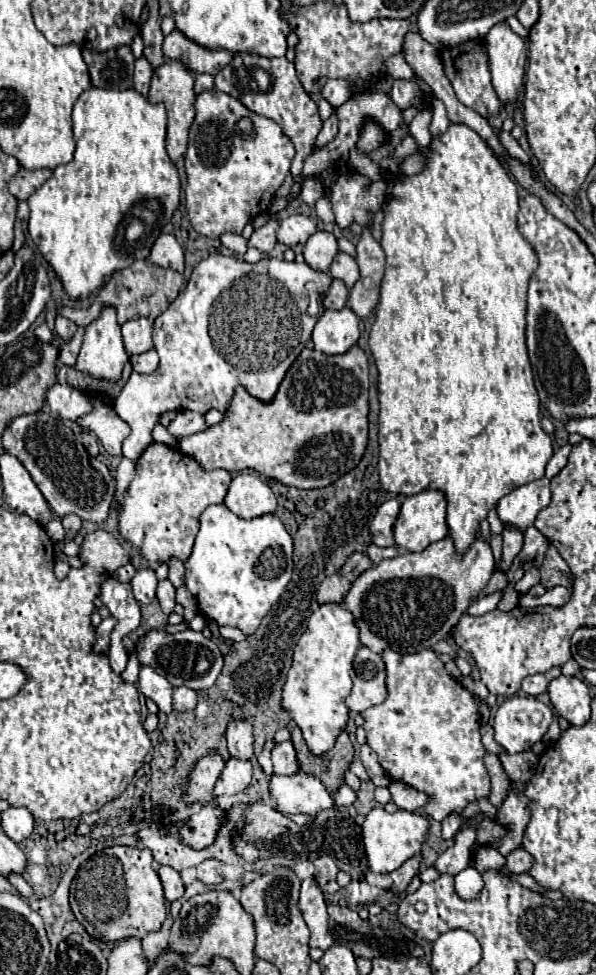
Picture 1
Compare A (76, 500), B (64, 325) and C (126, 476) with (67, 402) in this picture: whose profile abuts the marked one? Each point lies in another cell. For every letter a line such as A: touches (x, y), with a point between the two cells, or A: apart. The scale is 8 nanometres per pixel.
A: touches (62, 418)
B: apart
C: apart

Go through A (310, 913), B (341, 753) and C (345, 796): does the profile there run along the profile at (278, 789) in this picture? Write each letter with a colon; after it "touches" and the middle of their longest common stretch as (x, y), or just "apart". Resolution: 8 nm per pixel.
A: apart
B: touches (317, 778)
C: touches (333, 799)

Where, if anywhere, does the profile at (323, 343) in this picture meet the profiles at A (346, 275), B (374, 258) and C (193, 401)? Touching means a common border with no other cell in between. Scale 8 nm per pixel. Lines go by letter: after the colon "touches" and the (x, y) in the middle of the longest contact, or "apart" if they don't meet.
A: apart
B: touches (353, 312)
C: touches (312, 331)

